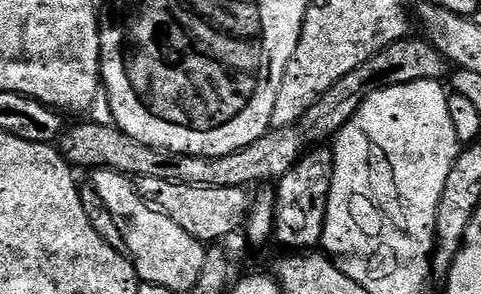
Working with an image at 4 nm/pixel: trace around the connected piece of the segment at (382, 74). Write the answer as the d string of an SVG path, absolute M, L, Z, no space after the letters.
M407 37L380 49L364 65L356 65L352 73L340 77L300 121L287 127L271 129L261 135L252 145L224 157L196 157L181 155L164 149L156 149L128 137L114 125L96 125L89 121L67 126L56 146L71 168L90 167L100 171L118 171L135 180L144 177L160 177L164 181L176 181L184 185L204 185L208 189L232 189L233 187L253 188L253 183L262 183L265 179L277 181L300 161L307 151L326 145L337 136L342 127L362 108L364 101L380 89L396 85L408 85L412 81L442 81L451 74L452 64L446 56L434 47L425 37Z

